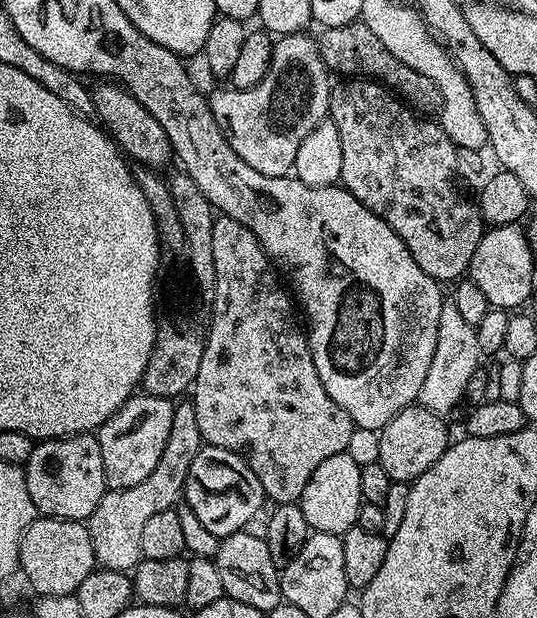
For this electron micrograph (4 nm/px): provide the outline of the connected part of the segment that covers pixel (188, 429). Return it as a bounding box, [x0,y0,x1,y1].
[85,401,204,571]

